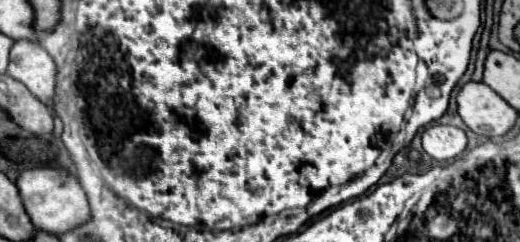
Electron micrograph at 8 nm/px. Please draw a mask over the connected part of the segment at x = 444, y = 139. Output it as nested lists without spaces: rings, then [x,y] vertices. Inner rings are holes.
[[[431,126],[423,132],[423,152],[435,160],[457,158],[467,148],[467,134],[457,126]]]

